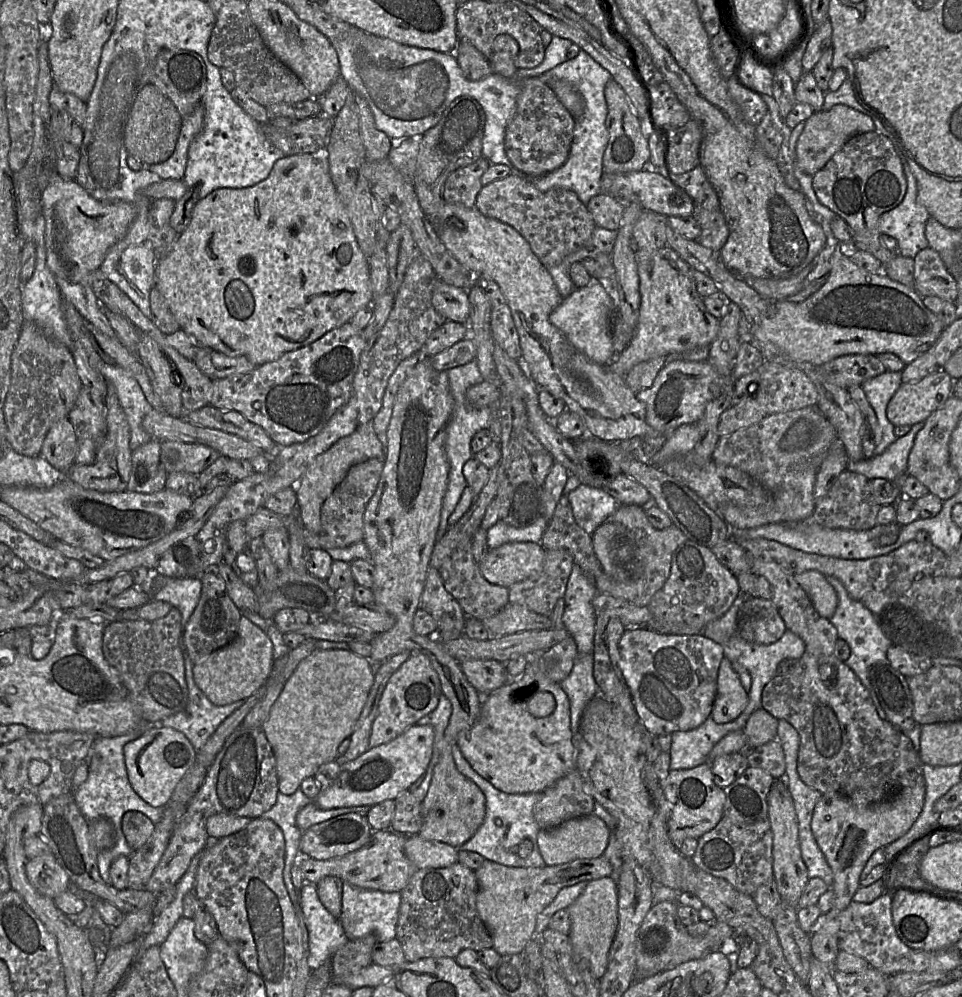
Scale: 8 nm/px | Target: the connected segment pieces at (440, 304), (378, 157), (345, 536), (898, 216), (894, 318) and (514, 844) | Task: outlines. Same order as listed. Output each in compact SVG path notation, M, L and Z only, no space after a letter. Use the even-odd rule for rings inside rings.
M438 278L432 290L432 305L447 321L469 325L471 304L468 289L448 285Z
M356 96L356 101L358 104L358 119L360 125L360 132L361 132L362 142L366 151L366 160L370 162L381 161L387 158L387 155L392 147L392 140L384 132L376 128L373 114L367 102L364 102L358 96Z
M372 458L354 464L321 507L321 532L314 533L303 526L302 542L310 549L329 550L348 547L363 541L364 513L377 489L383 467L384 459L380 458Z
M900 155L903 163L904 173L907 181L907 190L902 202L895 208L883 213L878 221L878 231L881 234L889 235L897 241L897 254L914 258L916 254L929 247L925 237L925 226L931 218L928 210L917 202L917 182L913 176L907 161L903 155Z
M839 245L830 258L831 269L825 284L802 302L762 299L760 329L768 342L797 361L816 366L843 355L893 353L906 365L926 353L938 340L944 326L925 307L922 296L912 287L896 282L881 273L870 273L856 265L845 245Z
M457 743L452 746L452 756L457 770L472 780L484 793L486 811L483 823L475 834L457 849L473 851L485 859L496 863L520 868L542 868L546 864L540 854L537 835L540 828L534 818L533 809L543 798L543 793L509 794L496 789L491 783L479 775L463 756ZM523 842L527 847L528 855L520 857L516 848Z

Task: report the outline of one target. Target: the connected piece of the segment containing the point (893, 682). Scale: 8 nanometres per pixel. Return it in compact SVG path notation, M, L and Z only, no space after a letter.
M887 660L871 666L869 679L885 712L885 720L902 732L912 730L916 723L912 716L913 701L907 678Z

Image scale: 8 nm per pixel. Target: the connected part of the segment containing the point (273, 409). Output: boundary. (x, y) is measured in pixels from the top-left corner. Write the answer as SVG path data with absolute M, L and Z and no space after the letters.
M347 322L330 330L313 343L288 352L246 374L213 380L209 403L221 410L241 413L247 420L263 428L279 448L304 442L318 434L333 414L349 401L352 395L353 379L366 345L367 340L363 330Z

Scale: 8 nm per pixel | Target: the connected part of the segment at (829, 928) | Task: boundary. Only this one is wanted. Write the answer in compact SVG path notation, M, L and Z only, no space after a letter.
M921 766L920 773L917 774L915 784L901 787L891 798L887 800L874 804L857 804L850 798L840 795L822 795L815 805L811 821L812 834L834 875L833 886L831 888L834 892L834 905L828 913L821 914L818 917L815 925L817 932L811 935L812 955L819 961L831 966L834 965L839 952L838 918L853 901L854 894L860 888L860 874L866 862L876 850L884 848L908 832L922 811L925 792L926 785L922 775Z

